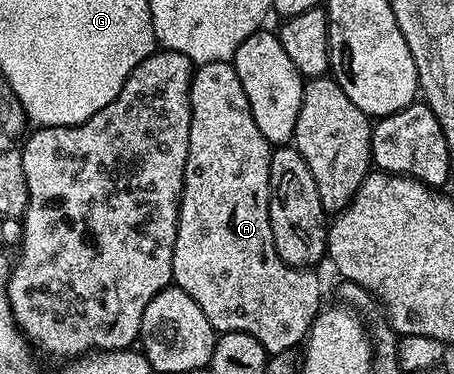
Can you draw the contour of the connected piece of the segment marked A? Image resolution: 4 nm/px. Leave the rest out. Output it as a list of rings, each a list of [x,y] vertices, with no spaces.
[[[231,61],[206,63],[199,66],[192,74],[190,83],[190,147],[186,155],[184,168],[184,189],[180,192],[180,220],[176,222],[176,242],[172,248],[172,279],[175,288],[186,291],[198,307],[202,307],[202,315],[210,319],[212,328],[217,334],[222,333],[249,333],[271,355],[281,353],[287,349],[296,349],[307,338],[312,324],[316,322],[321,312],[320,281],[315,272],[291,269],[278,255],[274,247],[274,235],[270,231],[270,211],[268,210],[268,188],[270,187],[270,159],[273,150],[267,139],[258,131],[258,123],[254,123],[254,115],[250,111],[250,99],[246,99],[246,91],[242,87],[242,79],[238,79],[238,71]]]

